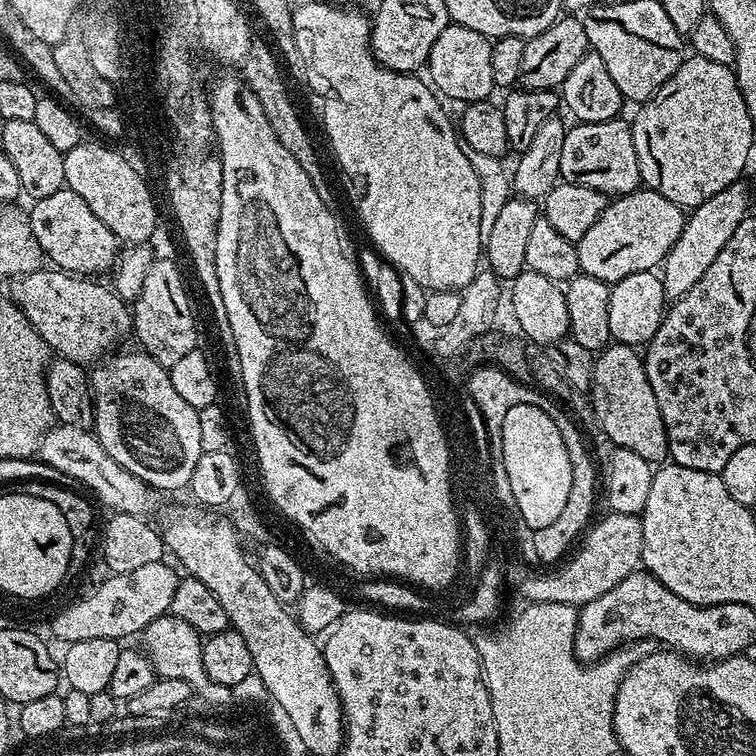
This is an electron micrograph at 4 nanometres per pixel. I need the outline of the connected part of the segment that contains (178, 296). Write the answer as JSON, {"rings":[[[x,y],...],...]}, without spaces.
{"rings":[[[153,259],[142,290],[130,308],[132,332],[140,339],[139,347],[157,360],[164,368],[171,370],[190,350],[198,347],[196,341],[196,316],[192,313],[192,300],[184,285],[184,276],[172,260]]]}

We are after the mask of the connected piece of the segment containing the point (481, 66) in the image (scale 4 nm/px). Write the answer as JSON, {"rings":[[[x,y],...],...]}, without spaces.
{"rings":[[[450,22],[446,30],[438,34],[438,39],[428,55],[426,73],[428,72],[427,79],[431,87],[441,97],[449,96],[452,100],[461,100],[461,105],[464,106],[488,100],[496,88],[490,63],[491,49],[492,40],[489,37],[478,34],[478,30],[470,30],[470,26]]]}

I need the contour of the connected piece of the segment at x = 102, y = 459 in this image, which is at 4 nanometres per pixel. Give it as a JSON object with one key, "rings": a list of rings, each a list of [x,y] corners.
{"rings":[[[57,423],[45,432],[40,450],[39,459],[42,458],[52,468],[57,468],[69,481],[74,482],[80,476],[80,484],[94,492],[93,497],[99,500],[110,512],[130,513],[135,516],[151,515],[158,506],[159,491],[142,482],[136,475],[130,474],[96,441],[95,435],[89,429]]]}

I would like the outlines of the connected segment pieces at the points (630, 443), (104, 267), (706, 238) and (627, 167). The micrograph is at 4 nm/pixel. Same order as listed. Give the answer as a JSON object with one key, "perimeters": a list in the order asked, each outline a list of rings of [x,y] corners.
{"perimeters":[[[[612,342],[595,357],[590,399],[606,434],[610,434],[617,448],[634,450],[638,458],[646,458],[653,466],[669,459],[662,410],[658,410],[654,390],[650,390],[650,382],[644,373],[644,361],[637,349]]],[[[65,186],[47,198],[35,201],[31,207],[32,212],[27,213],[30,230],[45,257],[49,261],[53,260],[56,263],[53,265],[59,271],[70,272],[73,276],[96,278],[99,277],[99,272],[109,271],[108,273],[111,273],[117,267],[118,257],[122,252],[121,241],[116,239],[110,226],[106,226],[106,222],[102,222],[102,218],[98,218],[98,214],[94,214],[94,210],[90,210],[90,206],[86,206],[86,202],[82,202],[82,198],[78,198],[78,194],[74,194],[72,188]]],[[[737,182],[726,190],[718,190],[714,198],[706,198],[706,202],[702,202],[687,213],[682,234],[678,242],[674,242],[674,246],[668,251],[662,265],[664,295],[669,301],[675,302],[686,295],[690,286],[694,286],[694,282],[698,282],[698,278],[702,278],[702,274],[710,270],[710,262],[718,258],[722,246],[730,242],[730,234],[738,230],[738,226],[749,212],[748,188],[744,182]]],[[[624,118],[594,122],[573,123],[564,133],[560,180],[566,184],[586,186],[603,192],[609,198],[625,196],[637,191],[642,181],[638,170],[638,154],[634,151],[634,138],[629,121]]]]}

